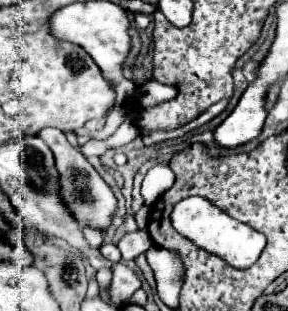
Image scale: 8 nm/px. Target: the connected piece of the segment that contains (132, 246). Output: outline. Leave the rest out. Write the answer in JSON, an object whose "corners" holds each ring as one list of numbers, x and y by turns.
{"corners":[[145,230,125,234,117,244,117,248,121,250,123,260,135,260,139,254,147,252,149,246,153,246,153,240,149,238,149,234]]}

